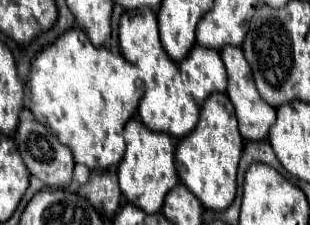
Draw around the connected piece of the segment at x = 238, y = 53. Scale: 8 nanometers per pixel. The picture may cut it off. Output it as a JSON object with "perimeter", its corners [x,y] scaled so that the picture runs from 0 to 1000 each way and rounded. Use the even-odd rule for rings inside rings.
{"perimeter":[[[723,204],[710,222],[716,240],[716,276],[735,311],[735,436],[742,453],[755,462],[755,489],[761,489],[761,524],[768,524],[768,551],[774,551],[774,596],[787,622],[858,622],[865,604],[865,578],[871,560],[890,542],[890,489],[877,471],[865,471],[832,400],[826,400],[826,373],[819,373],[819,347],[813,347],[813,320],[806,320],[806,293],[787,258],[787,231],[774,204]]]}

